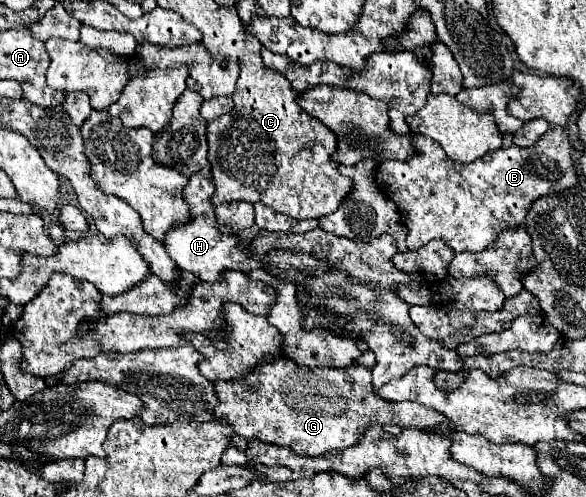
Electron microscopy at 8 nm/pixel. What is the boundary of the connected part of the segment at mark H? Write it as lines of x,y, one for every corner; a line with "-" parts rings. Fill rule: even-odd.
192,175
190,183
184,187
182,191
182,199
186,199
188,207
190,207
190,221
184,223
182,227
172,227
166,233
164,239
164,247
166,253
170,255
170,259
174,259
174,263
178,263
180,269
186,269
194,275
198,275
202,281
214,283
218,281
220,273
226,269
236,269
236,271
252,271
262,267
264,261
256,261
254,255
248,255
246,247
240,247
234,233
226,233
222,235
218,231
218,223
216,223
216,215
214,215
214,205
210,201
214,193
214,183
202,175

